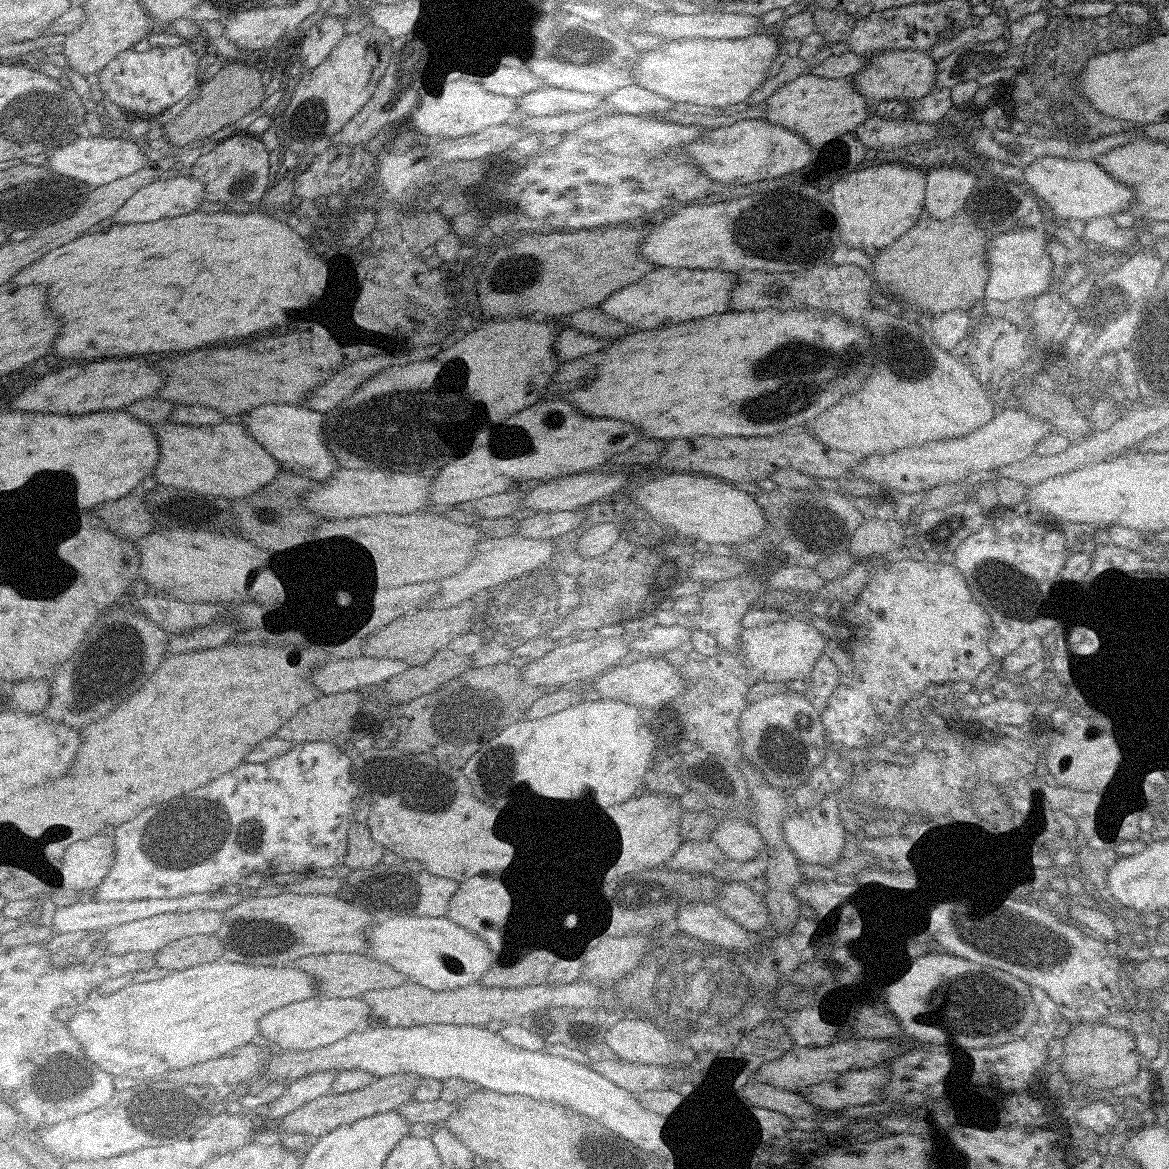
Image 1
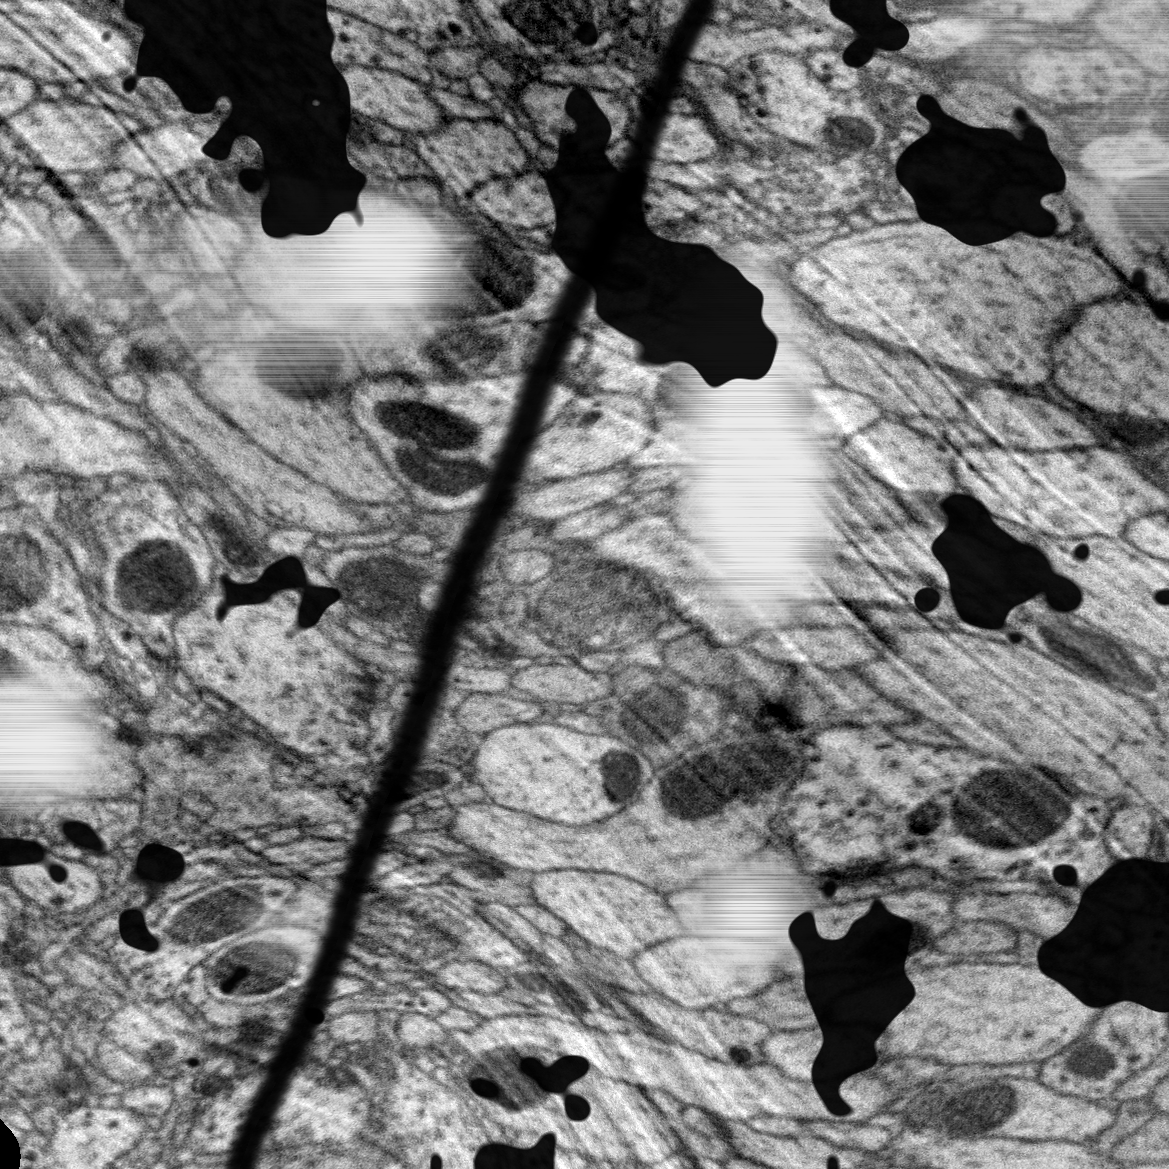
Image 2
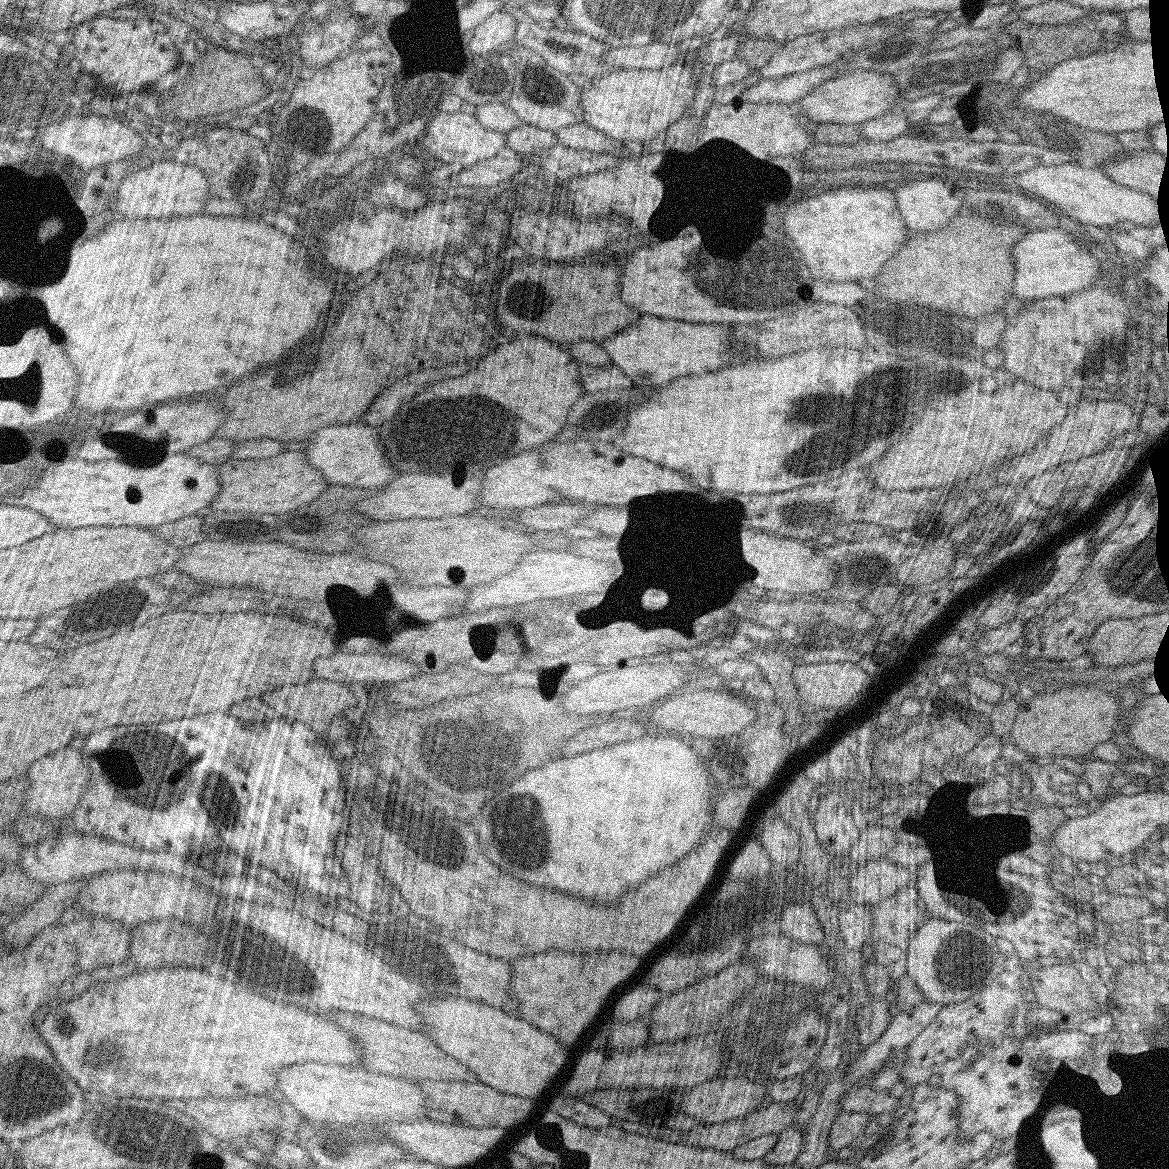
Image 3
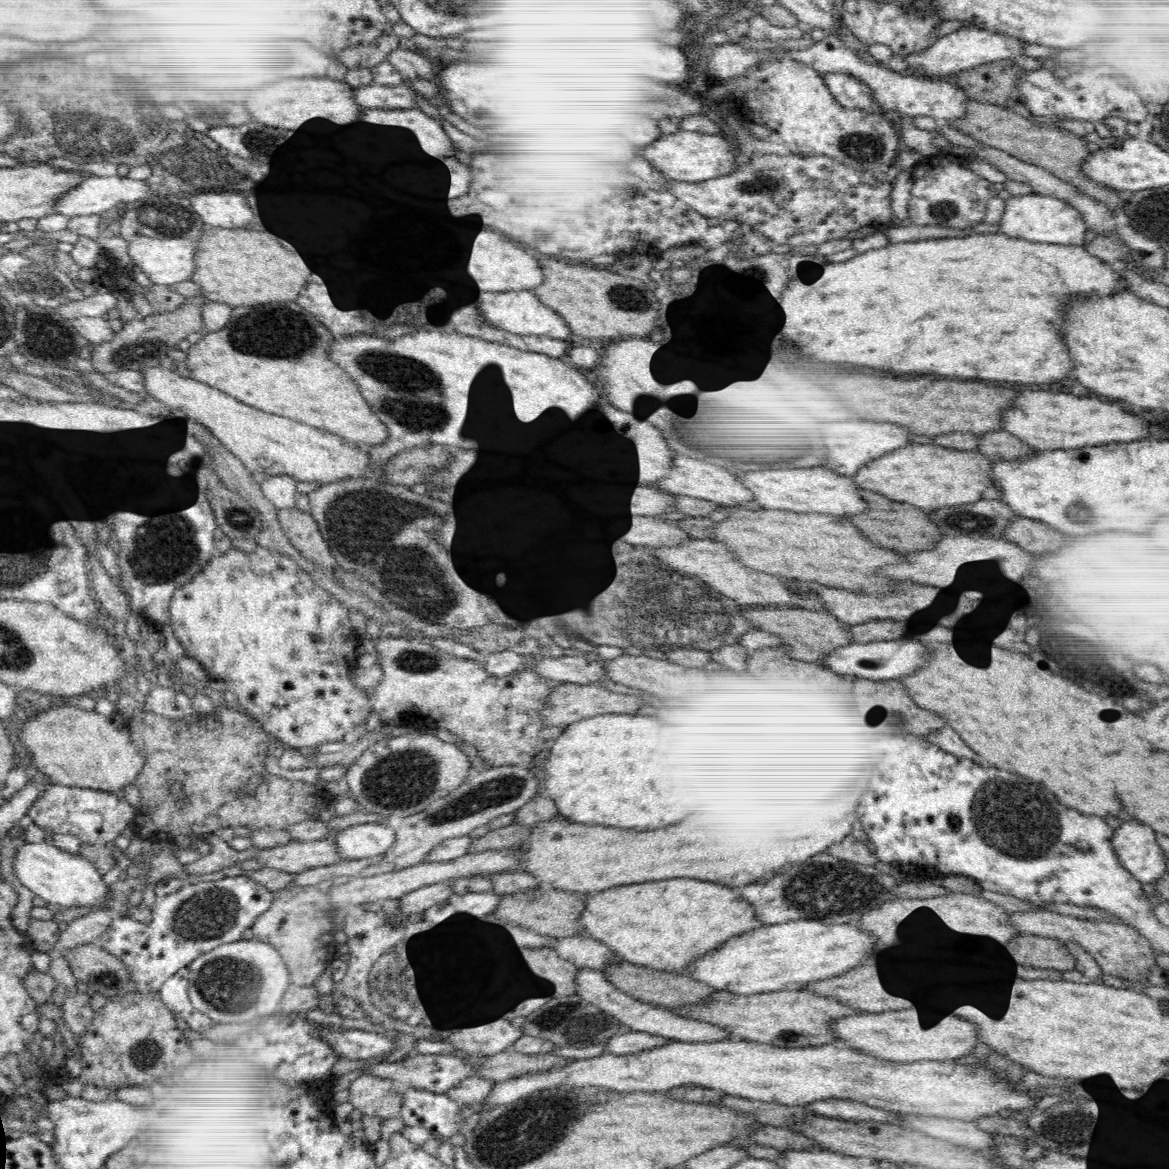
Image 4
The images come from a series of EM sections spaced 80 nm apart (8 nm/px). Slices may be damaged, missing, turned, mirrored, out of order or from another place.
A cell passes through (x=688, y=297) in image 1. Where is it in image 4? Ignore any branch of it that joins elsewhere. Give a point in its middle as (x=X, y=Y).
(x=518, y=312)

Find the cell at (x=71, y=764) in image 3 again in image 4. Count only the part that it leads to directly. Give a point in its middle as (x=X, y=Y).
(x=1141, y=854)

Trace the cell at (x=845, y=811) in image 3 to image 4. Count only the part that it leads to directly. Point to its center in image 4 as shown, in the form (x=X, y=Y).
(x=361, y=841)

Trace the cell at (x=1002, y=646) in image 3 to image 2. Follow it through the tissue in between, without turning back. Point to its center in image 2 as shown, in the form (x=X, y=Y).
(x=125, y=641)

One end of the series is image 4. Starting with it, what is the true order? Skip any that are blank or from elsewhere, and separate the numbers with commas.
4, 2, 1, 3

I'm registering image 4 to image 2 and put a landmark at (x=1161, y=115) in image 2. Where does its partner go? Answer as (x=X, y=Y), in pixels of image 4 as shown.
(x=1149, y=130)

